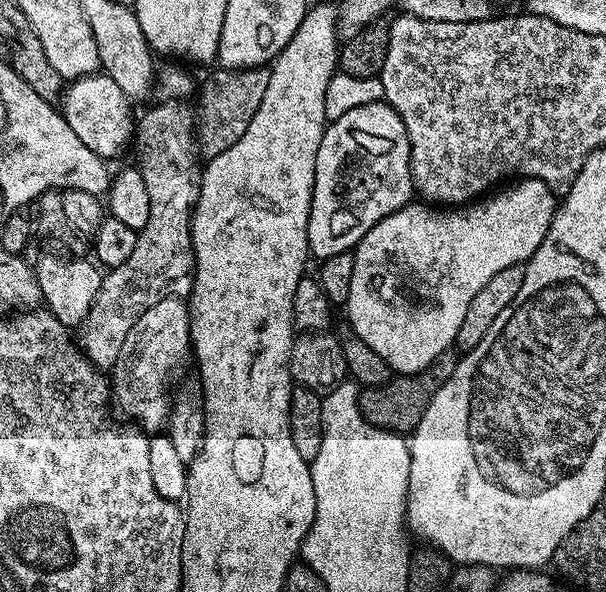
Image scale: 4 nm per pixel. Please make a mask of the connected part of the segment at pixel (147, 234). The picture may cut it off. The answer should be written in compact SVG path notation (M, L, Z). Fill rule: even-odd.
M164 100L156 105L138 117L133 139L134 163L149 190L149 220L139 232L133 254L104 275L101 290L81 328L85 355L100 370L114 369L121 342L125 342L133 322L149 306L157 306L157 302L170 296L186 297L191 290L195 271L191 211L195 209L203 177L193 131L197 120L192 105L190 108L190 103L182 100Z

